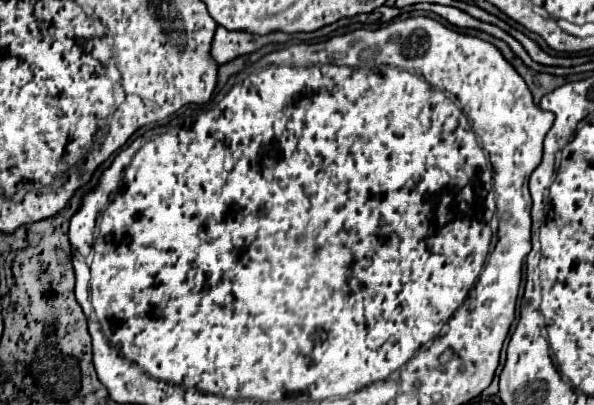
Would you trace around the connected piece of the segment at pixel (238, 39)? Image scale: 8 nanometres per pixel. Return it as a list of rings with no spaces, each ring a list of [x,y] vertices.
[[[217,25],[217,31],[215,31],[213,43],[211,43],[211,57],[221,65],[239,55],[257,51],[265,43],[285,43],[285,41],[293,41],[293,37],[297,37],[297,41],[301,41],[301,37],[305,37],[305,33],[273,31],[267,35],[255,35],[249,31],[229,31],[229,29]]]

